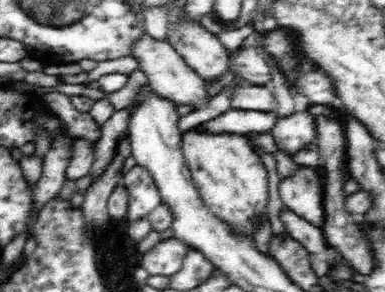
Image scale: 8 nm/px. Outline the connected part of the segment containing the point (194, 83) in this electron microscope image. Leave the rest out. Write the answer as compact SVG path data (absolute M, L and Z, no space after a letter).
M145 32L140 40L133 44L130 55L139 62L138 69L145 73L152 93L159 95L159 98L174 101L176 106L193 107L194 110L203 109L211 101L209 83L191 70L189 65L183 62L181 55L166 40L157 40Z

